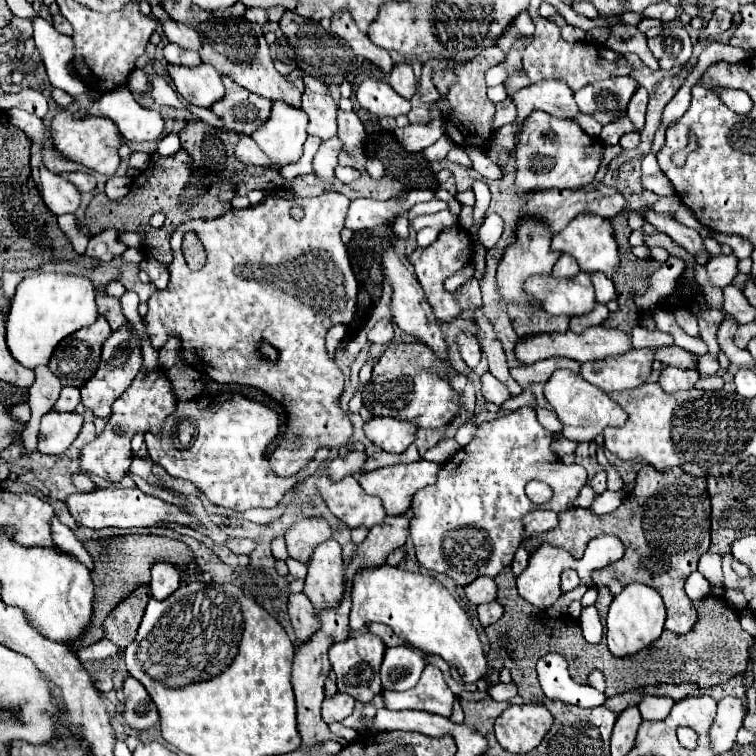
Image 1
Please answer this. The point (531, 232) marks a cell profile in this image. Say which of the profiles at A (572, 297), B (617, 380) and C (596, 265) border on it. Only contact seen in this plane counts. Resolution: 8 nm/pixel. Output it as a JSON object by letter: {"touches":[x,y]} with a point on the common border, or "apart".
{"A":{"touches":[524,290]},"B":"apart","C":{"touches":[551,247]}}

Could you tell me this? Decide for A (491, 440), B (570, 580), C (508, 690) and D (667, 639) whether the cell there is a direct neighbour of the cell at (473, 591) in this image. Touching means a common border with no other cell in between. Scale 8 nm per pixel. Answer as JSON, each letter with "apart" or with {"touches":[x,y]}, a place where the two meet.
{"A":{"touches":[478,577]},"B":"apart","C":"apart","D":{"touches":[496,587]}}

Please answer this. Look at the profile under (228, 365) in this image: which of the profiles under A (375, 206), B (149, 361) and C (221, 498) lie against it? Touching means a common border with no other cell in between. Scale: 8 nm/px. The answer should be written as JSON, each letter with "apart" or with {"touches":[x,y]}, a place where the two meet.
{"A":{"touches":[345,213]},"B":{"touches":[151,345]},"C":{"touches":[277,473]}}

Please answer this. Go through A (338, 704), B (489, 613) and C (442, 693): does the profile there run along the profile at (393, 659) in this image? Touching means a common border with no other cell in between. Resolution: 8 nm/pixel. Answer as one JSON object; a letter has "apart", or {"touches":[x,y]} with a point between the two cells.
{"A":"apart","B":"apart","C":{"touches":[409,687]}}

